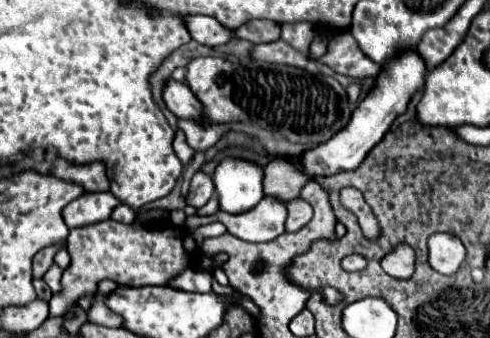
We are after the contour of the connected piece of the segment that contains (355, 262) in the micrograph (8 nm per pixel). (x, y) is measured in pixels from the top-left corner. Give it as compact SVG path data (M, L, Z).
M352 254L343 258L341 266L348 272L361 271L367 266L367 260L361 255Z

